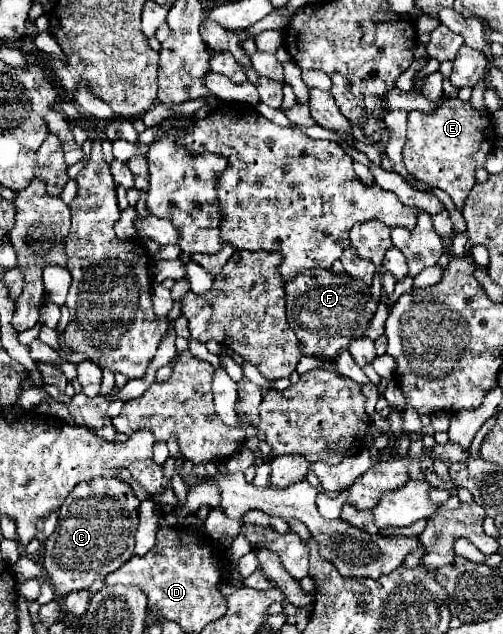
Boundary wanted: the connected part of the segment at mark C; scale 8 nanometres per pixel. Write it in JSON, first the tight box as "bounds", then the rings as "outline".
{"bounds":[44,479,138,595],"outline":[[[94,479],[74,487],[58,511],[54,533],[44,541],[44,571],[56,595],[90,589],[94,581],[102,581],[134,555],[138,505],[132,487],[120,479]]]}

